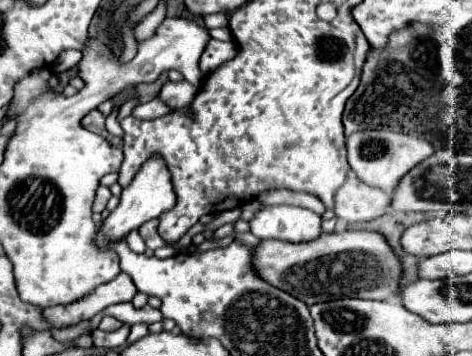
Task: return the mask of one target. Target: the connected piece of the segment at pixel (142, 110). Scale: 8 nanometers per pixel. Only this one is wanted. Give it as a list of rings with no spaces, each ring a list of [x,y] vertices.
[[[158,96],[153,100],[138,104],[132,111],[132,116],[140,120],[150,120],[170,113],[171,109]]]

